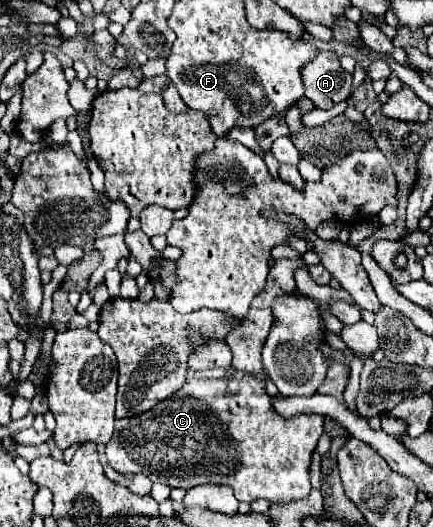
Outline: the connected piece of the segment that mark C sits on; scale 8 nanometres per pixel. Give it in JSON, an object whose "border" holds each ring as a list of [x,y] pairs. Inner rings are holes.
{"border":[[[237,371],[231,379],[197,379],[187,377],[187,383],[179,393],[171,395],[163,403],[157,403],[151,411],[115,421],[115,435],[107,443],[109,465],[121,475],[143,473],[153,483],[169,487],[191,489],[203,483],[229,485],[235,491],[237,501],[251,503],[255,499],[269,499],[271,503],[289,503],[311,493],[309,465],[311,455],[323,435],[323,415],[295,415],[285,419],[271,407],[271,397],[265,393],[263,379],[267,375],[249,375]]]}

